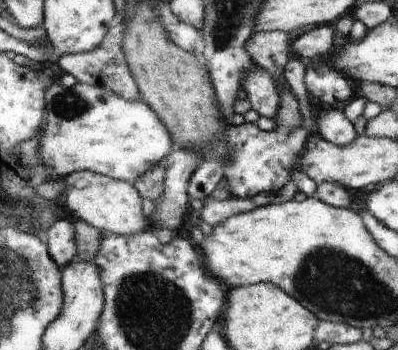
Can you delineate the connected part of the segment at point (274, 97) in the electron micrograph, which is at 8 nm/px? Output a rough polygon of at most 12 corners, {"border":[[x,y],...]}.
{"border":[[264,68],[244,74],[241,92],[259,116],[275,118],[281,100]]}

